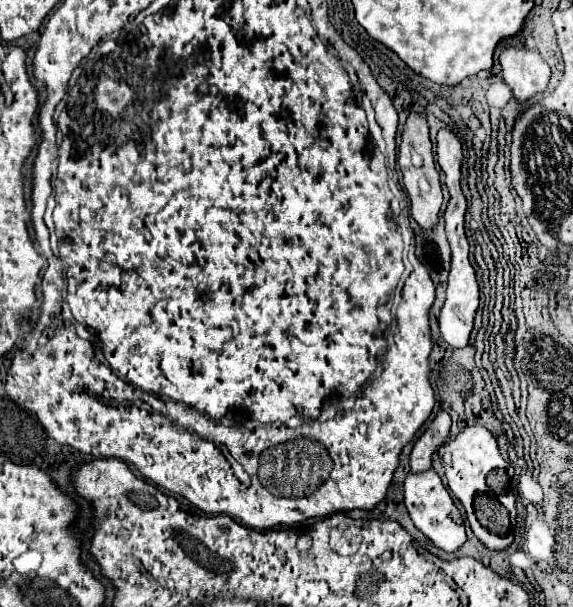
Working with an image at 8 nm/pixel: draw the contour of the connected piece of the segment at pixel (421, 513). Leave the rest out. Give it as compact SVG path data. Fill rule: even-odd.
M435 470L423 472L423 474L409 474L405 478L405 506L409 510L409 516L413 518L415 526L443 552L457 552L465 542L465 526L463 526L463 516L453 504L449 492L445 490L441 478L437 476Z

